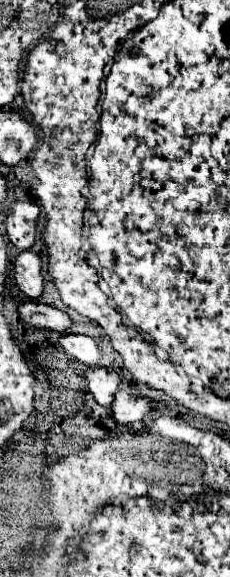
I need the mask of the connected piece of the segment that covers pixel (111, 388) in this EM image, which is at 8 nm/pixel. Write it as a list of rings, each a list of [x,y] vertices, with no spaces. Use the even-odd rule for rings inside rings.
[[[97,367],[87,371],[87,389],[93,393],[95,401],[109,409],[113,405],[113,393],[121,387],[121,377],[113,369]]]

